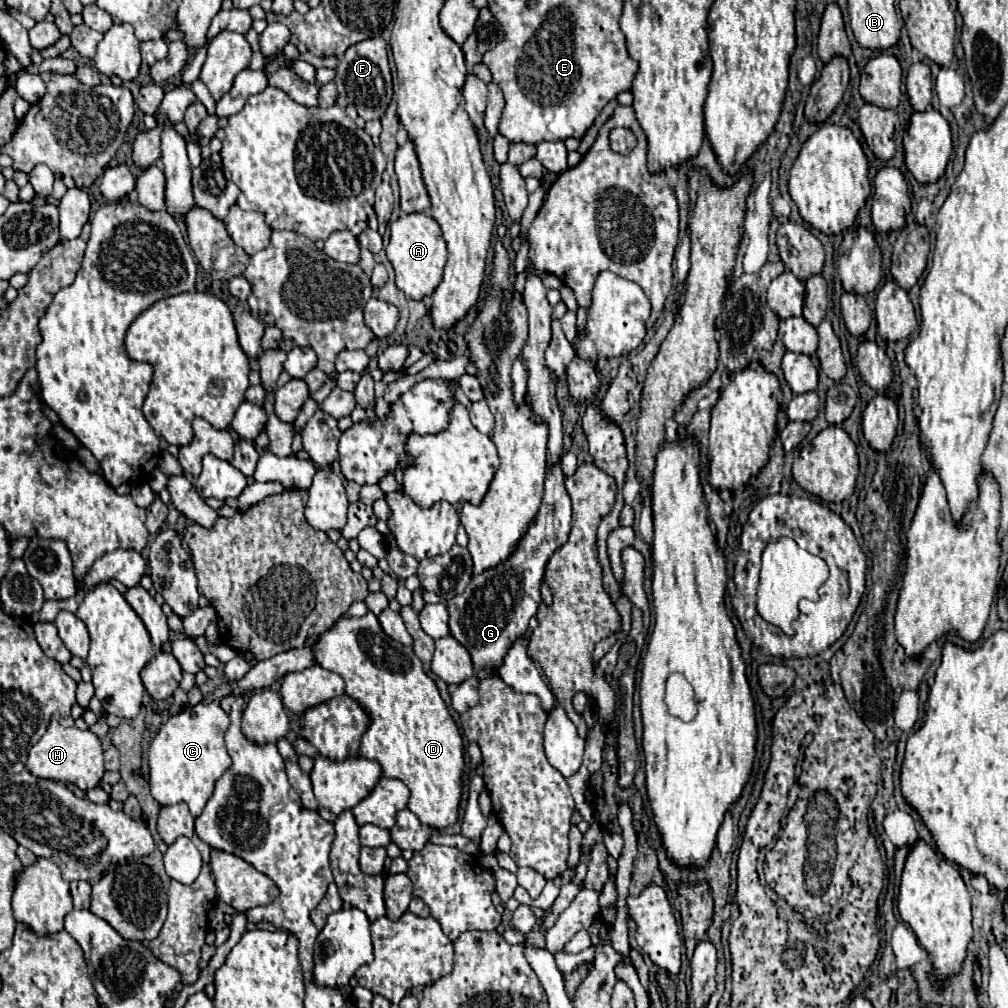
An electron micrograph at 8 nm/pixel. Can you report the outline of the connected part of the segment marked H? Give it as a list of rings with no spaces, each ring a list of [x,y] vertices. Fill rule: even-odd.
[[[51,721],[47,733],[41,737],[29,751],[29,759],[25,767],[35,775],[43,779],[53,779],[61,783],[73,783],[81,791],[89,791],[99,785],[105,767],[103,767],[103,749],[97,735],[91,731],[81,731],[77,727],[61,727],[59,721]]]

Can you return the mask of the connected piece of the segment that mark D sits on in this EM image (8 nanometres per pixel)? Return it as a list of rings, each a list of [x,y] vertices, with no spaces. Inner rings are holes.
[[[369,611],[363,617],[339,617],[329,629],[319,633],[311,641],[315,663],[323,669],[335,671],[345,681],[345,693],[357,701],[369,715],[369,727],[361,737],[359,755],[365,759],[377,759],[383,775],[403,781],[411,791],[409,809],[421,819],[423,825],[443,829],[457,821],[457,809],[461,799],[461,775],[463,775],[463,739],[455,721],[451,719],[447,705],[443,703],[435,681],[423,671],[421,661],[411,647],[393,641],[381,629],[377,617]]]

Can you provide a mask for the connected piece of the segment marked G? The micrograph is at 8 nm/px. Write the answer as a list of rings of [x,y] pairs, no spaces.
[[[557,465],[557,467],[547,471],[543,505],[541,505],[541,509],[537,513],[535,525],[531,525],[529,531],[525,533],[525,537],[519,541],[517,551],[505,563],[501,563],[501,565],[497,565],[497,567],[493,567],[489,571],[483,571],[481,575],[475,575],[461,595],[457,595],[457,597],[447,601],[451,635],[463,647],[467,647],[475,667],[497,669],[501,665],[505,653],[513,645],[513,641],[527,629],[529,619],[537,613],[537,605],[541,603],[541,583],[543,583],[543,577],[545,577],[545,571],[547,571],[549,555],[553,555],[553,551],[557,551],[557,547],[565,545],[565,539],[569,537],[569,529],[571,529],[571,499],[569,499],[567,491],[565,491],[565,485],[563,485],[561,467]]]

